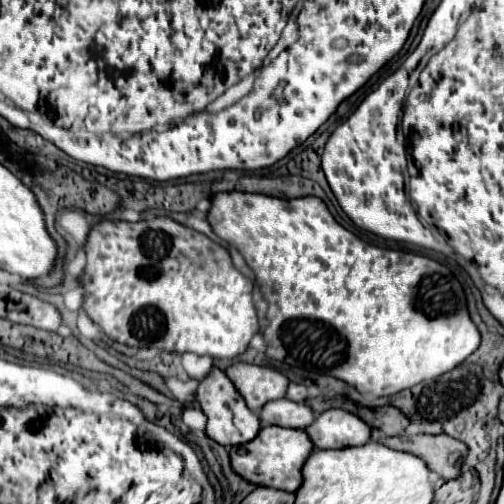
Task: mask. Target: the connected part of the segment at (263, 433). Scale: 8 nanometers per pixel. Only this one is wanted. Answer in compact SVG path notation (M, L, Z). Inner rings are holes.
M265 426L251 442L243 446L233 446L229 450L229 458L235 474L243 476L247 482L255 482L255 486L295 492L301 486L301 466L305 464L311 450L313 450L313 444L305 434L305 430Z

